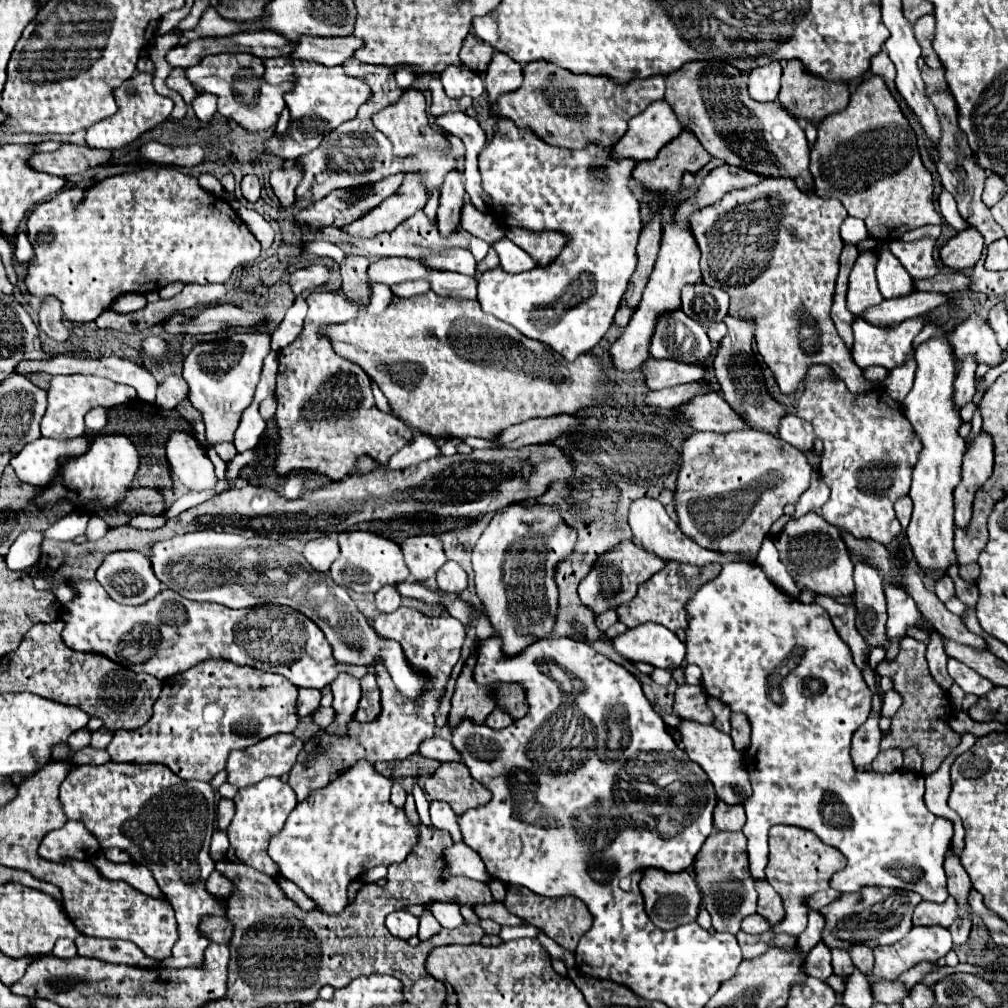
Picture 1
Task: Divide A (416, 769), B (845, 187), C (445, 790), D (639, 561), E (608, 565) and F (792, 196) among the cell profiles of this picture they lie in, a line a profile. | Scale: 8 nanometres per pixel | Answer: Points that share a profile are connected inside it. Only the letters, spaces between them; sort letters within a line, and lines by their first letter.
A
B
C
D E
F

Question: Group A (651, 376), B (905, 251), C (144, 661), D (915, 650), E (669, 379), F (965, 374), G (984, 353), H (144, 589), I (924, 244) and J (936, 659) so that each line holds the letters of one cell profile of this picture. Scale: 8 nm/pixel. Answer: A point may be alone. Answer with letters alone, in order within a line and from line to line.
A E
B I
C
D
F
G
H
J

